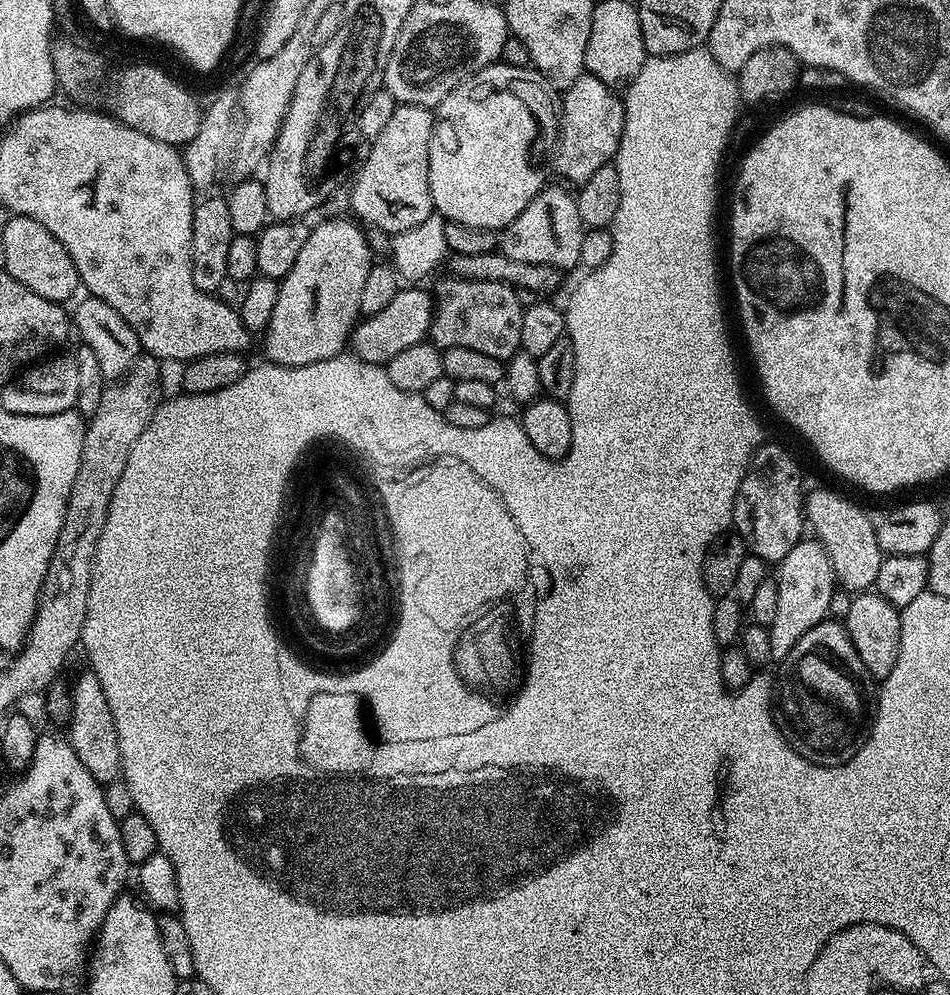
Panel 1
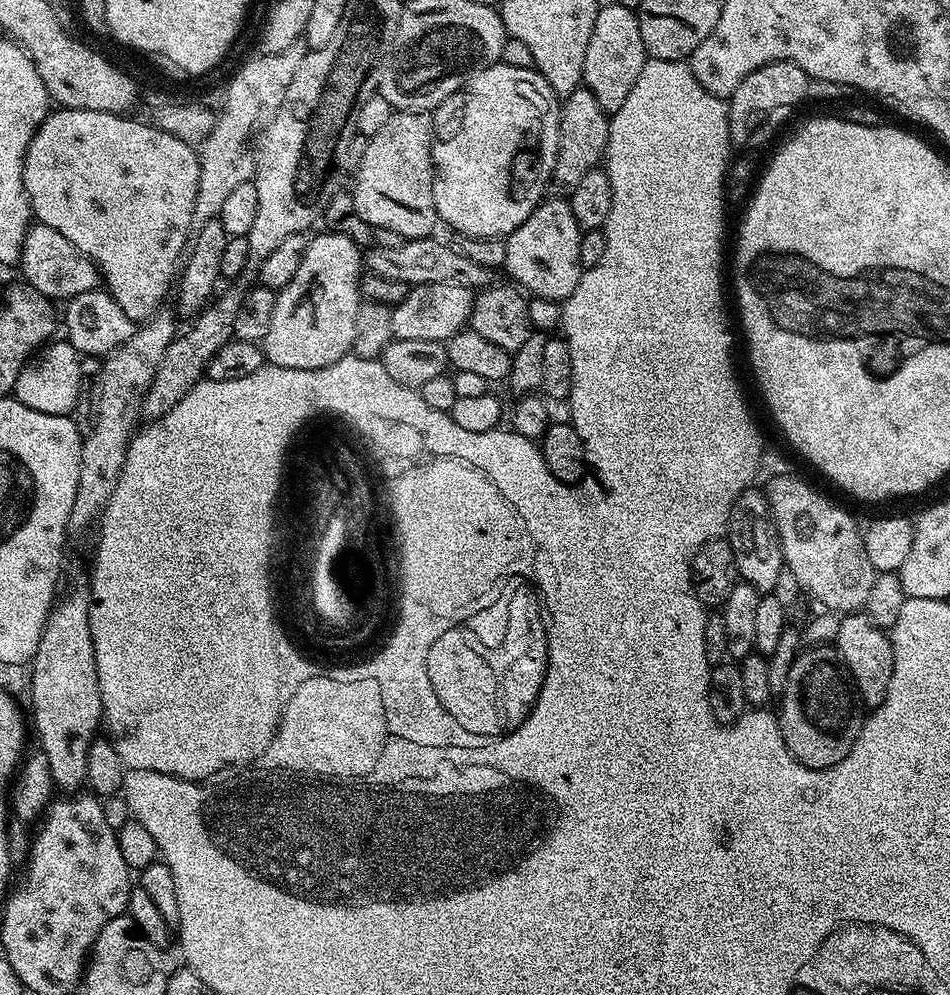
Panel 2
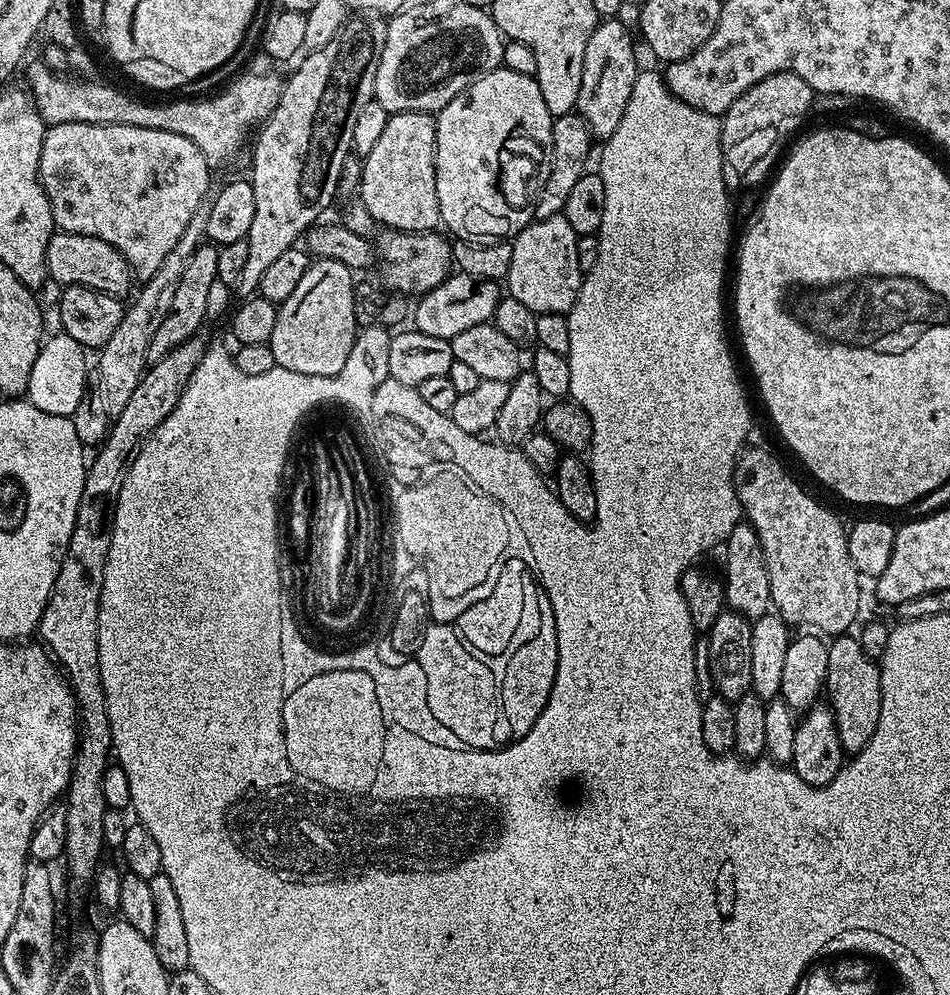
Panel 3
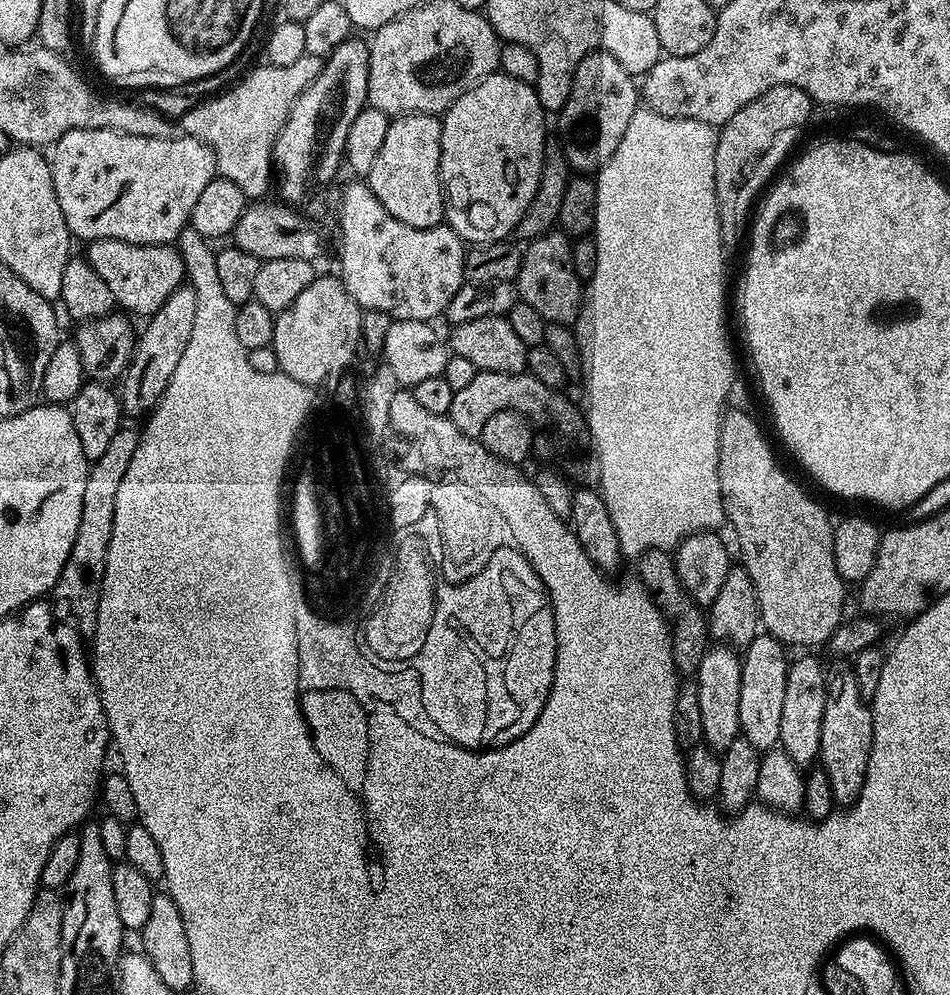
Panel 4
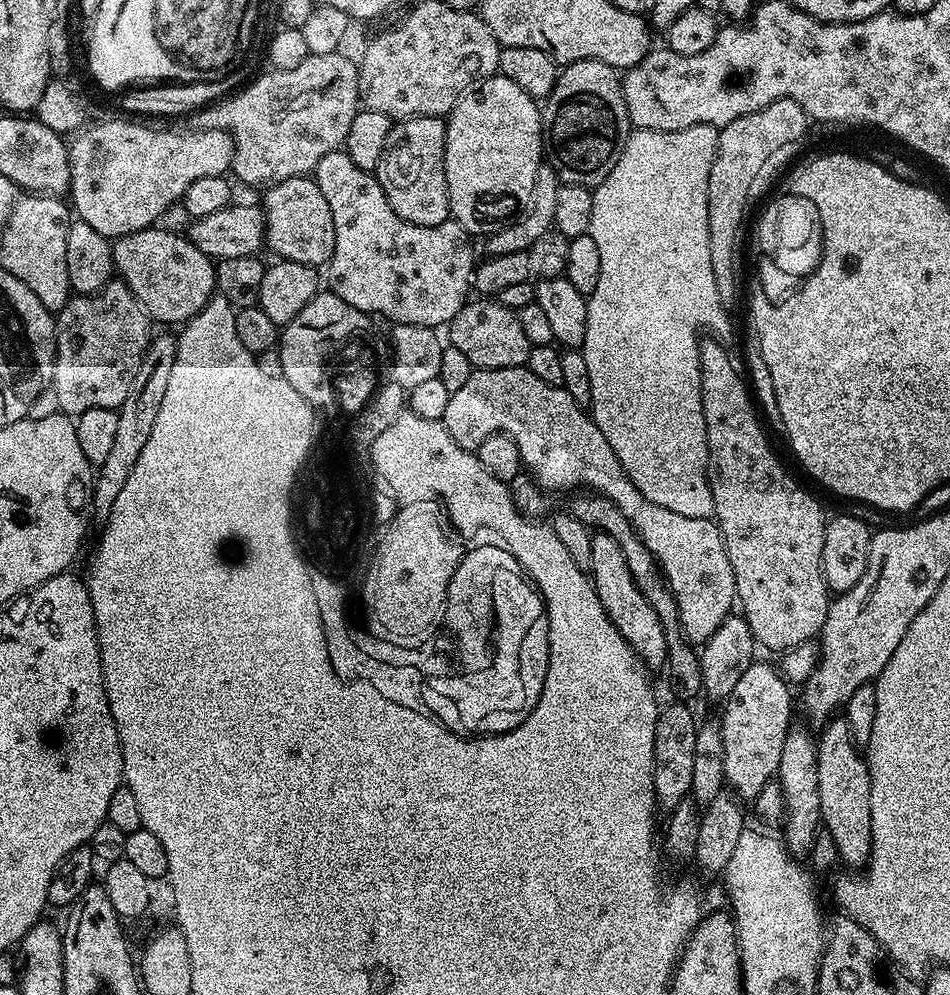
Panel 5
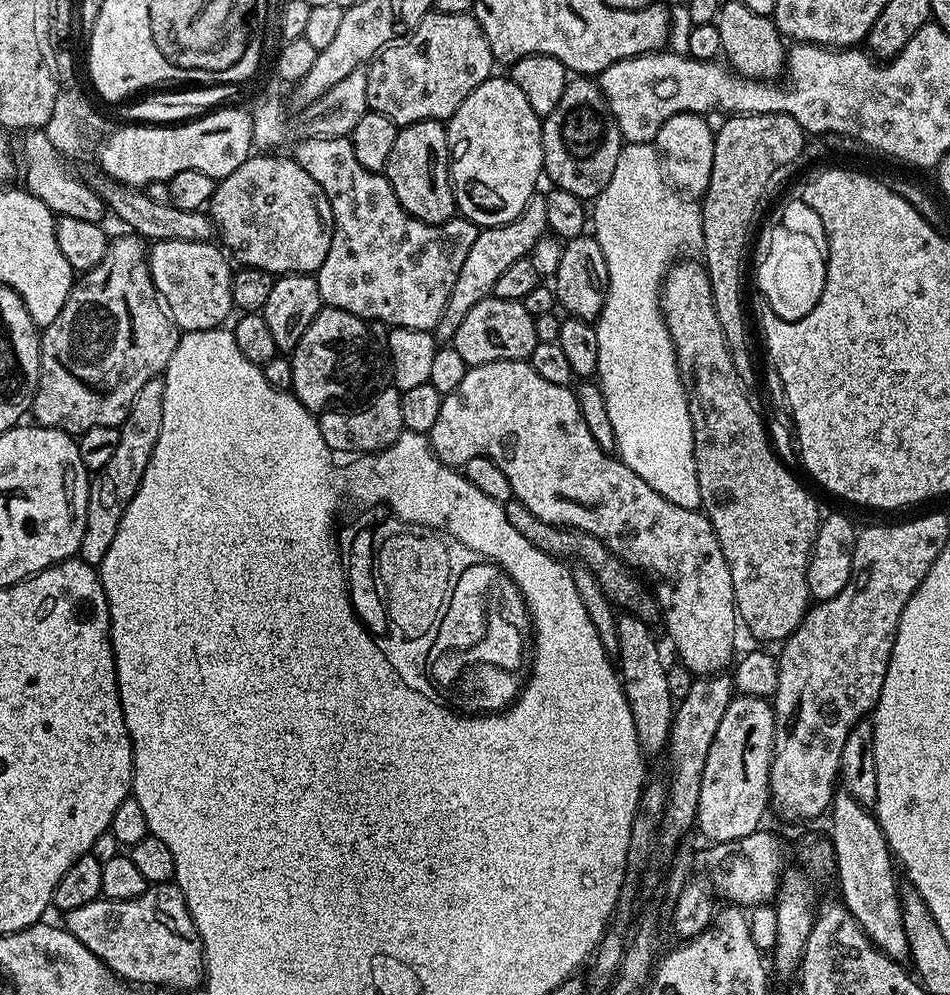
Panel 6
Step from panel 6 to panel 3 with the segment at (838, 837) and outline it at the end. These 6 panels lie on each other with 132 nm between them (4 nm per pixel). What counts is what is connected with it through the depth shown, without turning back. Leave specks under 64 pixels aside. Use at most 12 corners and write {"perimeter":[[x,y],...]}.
{"perimeter":[[855,635],[829,643],[826,700],[845,753],[882,714],[879,663]]}

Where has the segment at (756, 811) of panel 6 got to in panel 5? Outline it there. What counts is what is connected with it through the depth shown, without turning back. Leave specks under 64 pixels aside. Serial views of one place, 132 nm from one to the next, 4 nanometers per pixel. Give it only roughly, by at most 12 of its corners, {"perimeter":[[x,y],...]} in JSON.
{"perimeter":[[753,662],[719,717],[724,783],[752,802],[773,783],[794,692]]}

